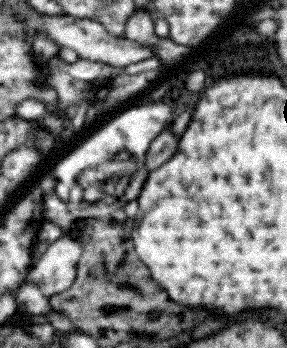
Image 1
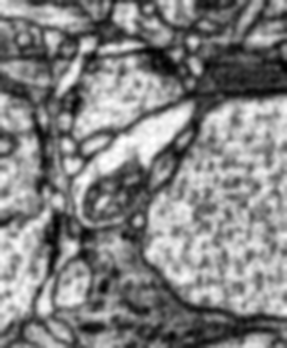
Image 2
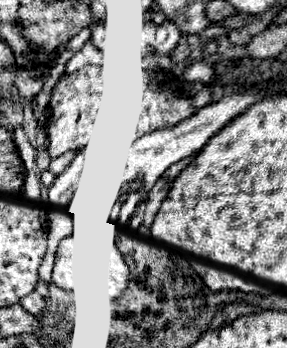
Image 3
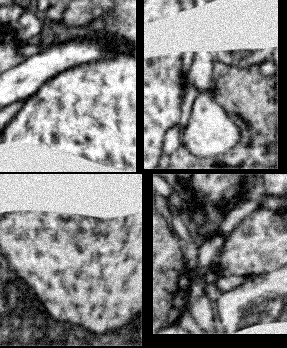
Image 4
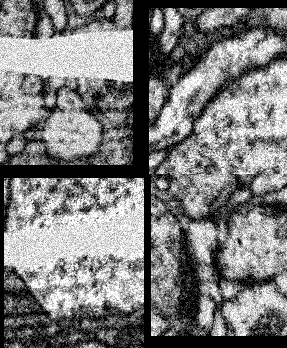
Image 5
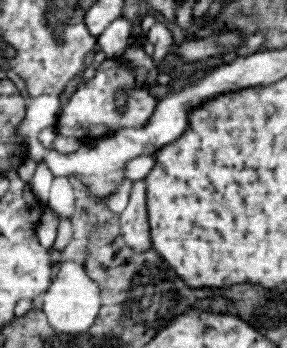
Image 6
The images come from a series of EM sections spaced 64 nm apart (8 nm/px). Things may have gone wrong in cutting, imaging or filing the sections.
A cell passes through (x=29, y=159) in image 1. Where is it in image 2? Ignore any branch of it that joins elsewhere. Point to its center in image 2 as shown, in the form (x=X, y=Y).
(x=3, y=145)

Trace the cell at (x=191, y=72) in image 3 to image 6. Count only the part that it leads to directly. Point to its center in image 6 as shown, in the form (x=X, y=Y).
(x=160, y=35)

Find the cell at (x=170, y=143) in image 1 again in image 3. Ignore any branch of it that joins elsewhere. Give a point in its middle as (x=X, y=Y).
(x=159, y=194)

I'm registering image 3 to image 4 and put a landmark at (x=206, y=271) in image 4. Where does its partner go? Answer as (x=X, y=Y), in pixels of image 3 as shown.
(x=35, y=150)

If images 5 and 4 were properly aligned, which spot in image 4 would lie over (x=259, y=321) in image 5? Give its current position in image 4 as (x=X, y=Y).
(x=253, y=309)

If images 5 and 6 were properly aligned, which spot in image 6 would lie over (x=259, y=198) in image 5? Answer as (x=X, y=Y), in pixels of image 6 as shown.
(x=112, y=50)

